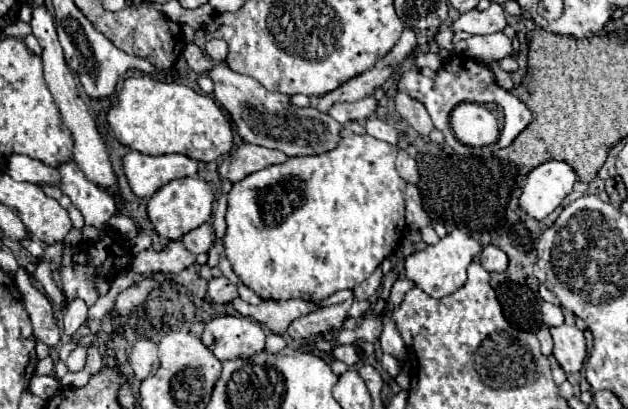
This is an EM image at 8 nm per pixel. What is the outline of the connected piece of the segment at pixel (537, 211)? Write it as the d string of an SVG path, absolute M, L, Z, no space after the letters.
M547 160L527 174L519 208L535 220L549 216L573 190L577 176L573 168L559 160Z

